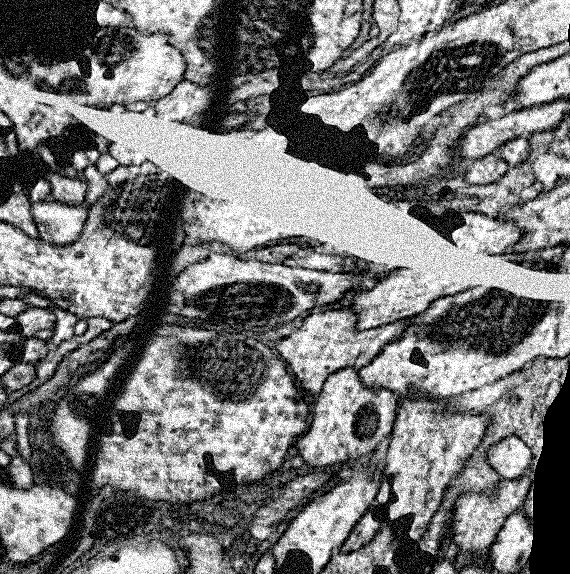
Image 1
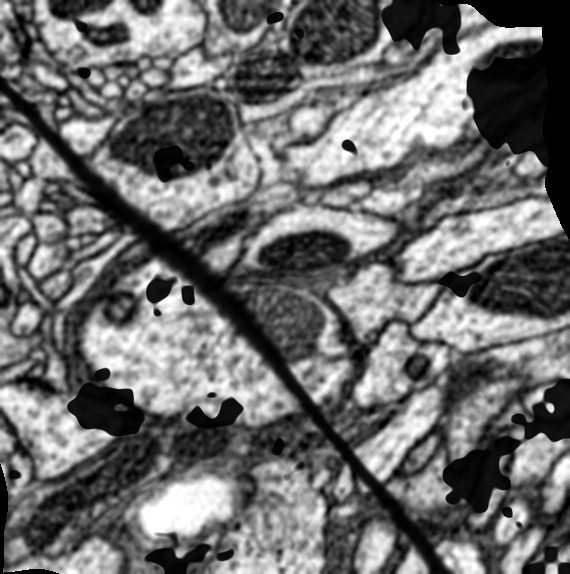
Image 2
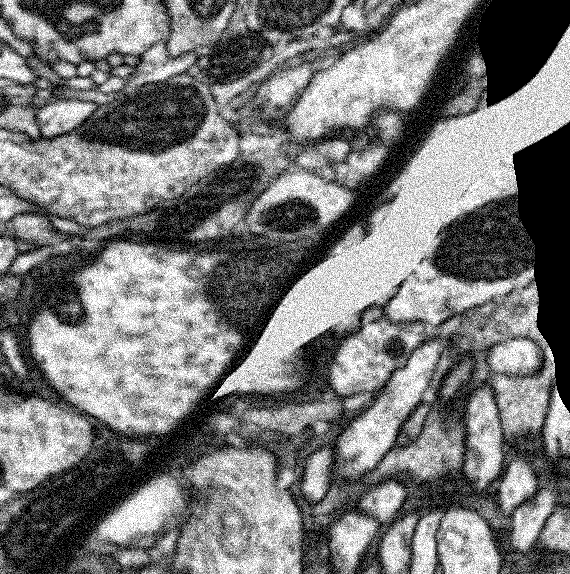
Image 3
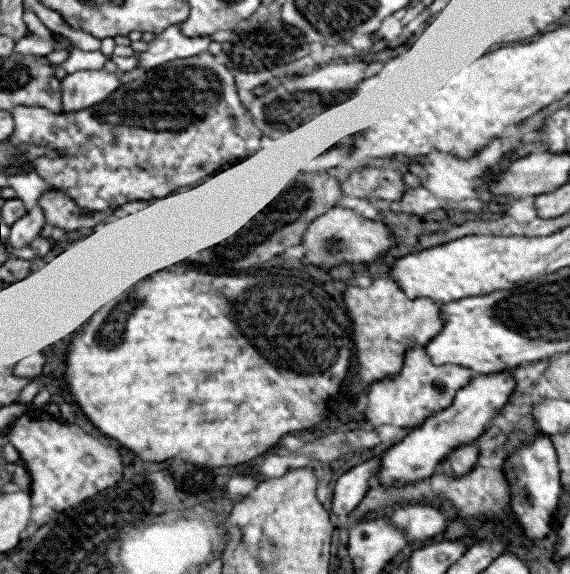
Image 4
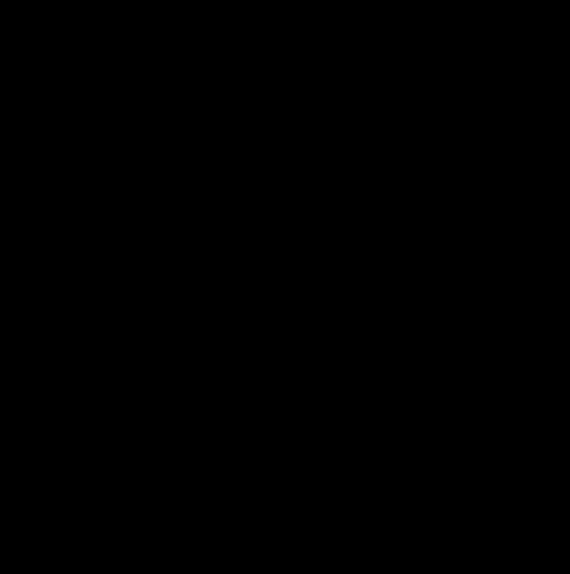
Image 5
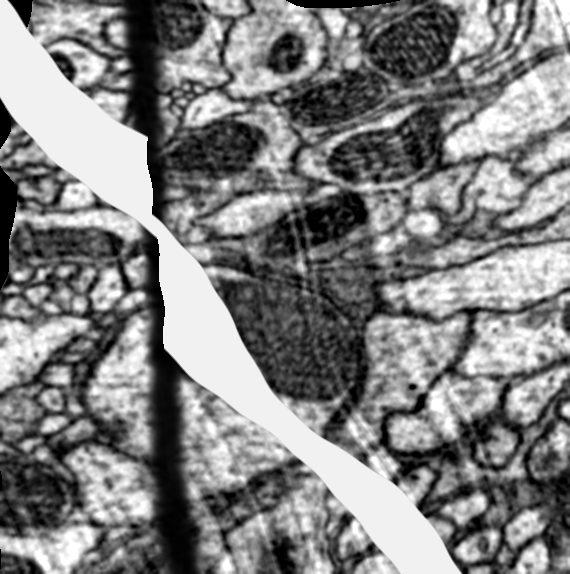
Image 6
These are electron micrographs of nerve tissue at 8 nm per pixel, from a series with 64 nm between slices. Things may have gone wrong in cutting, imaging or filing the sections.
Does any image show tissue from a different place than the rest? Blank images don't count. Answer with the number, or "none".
none

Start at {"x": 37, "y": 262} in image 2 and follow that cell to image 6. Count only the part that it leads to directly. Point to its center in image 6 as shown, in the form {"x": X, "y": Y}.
{"x": 109, "y": 289}

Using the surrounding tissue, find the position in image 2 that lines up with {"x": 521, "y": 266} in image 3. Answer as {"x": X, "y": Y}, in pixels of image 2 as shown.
{"x": 561, "y": 309}

